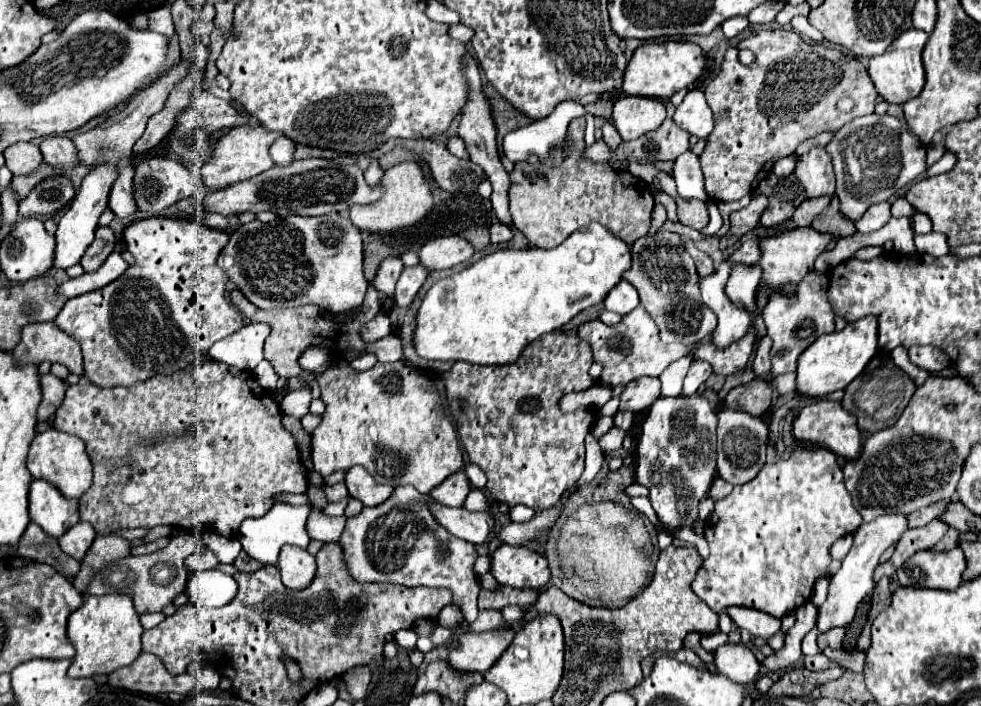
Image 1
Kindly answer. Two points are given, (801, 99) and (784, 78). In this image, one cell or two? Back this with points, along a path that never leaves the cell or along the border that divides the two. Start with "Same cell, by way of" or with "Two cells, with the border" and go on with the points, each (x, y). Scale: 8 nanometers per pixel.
Same cell, by way of (786, 93)

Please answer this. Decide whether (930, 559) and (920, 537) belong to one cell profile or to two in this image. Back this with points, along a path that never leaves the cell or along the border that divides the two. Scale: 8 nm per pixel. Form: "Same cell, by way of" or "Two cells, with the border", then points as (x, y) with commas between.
Two cells, with the border (895, 578), (897, 575), (897, 571), (912, 556), (914, 556), (916, 552), (922, 551), (923, 549), (935, 549)

